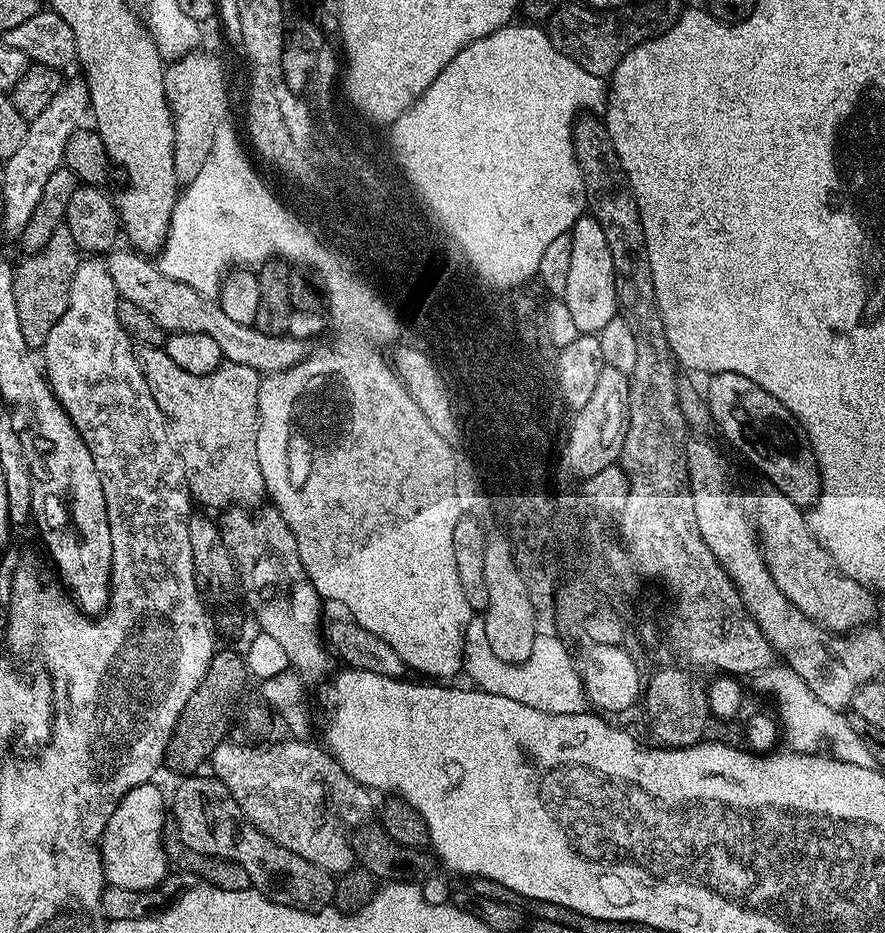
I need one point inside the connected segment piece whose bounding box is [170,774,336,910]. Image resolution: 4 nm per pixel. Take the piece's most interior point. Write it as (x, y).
(208, 820)

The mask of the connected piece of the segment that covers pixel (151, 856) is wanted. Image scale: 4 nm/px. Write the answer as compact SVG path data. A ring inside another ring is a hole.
M156 782L134 786L134 790L120 799L100 839L104 879L109 885L122 886L124 890L151 892L159 889L168 879L170 861L164 853L164 816L166 820L166 792L164 796Z

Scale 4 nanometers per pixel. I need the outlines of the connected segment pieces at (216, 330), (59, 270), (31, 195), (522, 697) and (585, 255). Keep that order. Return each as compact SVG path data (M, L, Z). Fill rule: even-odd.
M120 246L107 253L106 263L110 276L122 300L134 302L134 306L142 306L158 326L162 326L165 333L197 332L206 334L218 342L224 360L229 364L250 366L255 372L288 372L295 364L303 365L309 355L310 348L303 340L296 340L292 336L271 336L262 334L251 324L234 322L222 310L222 306L211 296L204 296L190 285L174 281L160 272L155 263L152 264L147 255L137 254L127 247Z
M66 226L54 230L50 242L41 252L34 252L23 257L25 260L15 265L12 281L14 282L14 302L18 306L18 326L22 326L22 338L26 338L29 348L43 349L50 330L66 314L70 302L70 282L78 270L82 253L74 242L74 234Z
M77 78L61 83L58 94L50 98L50 106L38 114L38 118L28 121L26 138L22 138L22 146L9 160L3 161L4 168L4 232L12 239L19 241L22 230L26 230L26 222L38 207L42 199L42 190L46 190L46 182L54 170L62 167L66 142L70 142L70 134L74 134L85 123L90 112L88 85Z
M476 618L469 623L464 638L464 662L466 672L476 681L477 689L498 694L506 698L514 698L514 702L522 702L526 706L534 706L534 710L542 710L550 714L578 714L585 711L586 697L577 662L569 645L555 634L537 635L536 645L521 664L505 664L496 659L494 650L484 633L483 619Z
M585 214L577 220L571 233L572 249L570 250L570 270L566 273L566 290L563 299L570 306L570 314L574 317L574 326L580 334L599 334L606 322L613 320L618 314L616 303L616 283L614 282L614 262L610 258L610 245L606 243L606 234L602 234L602 226L591 214Z

